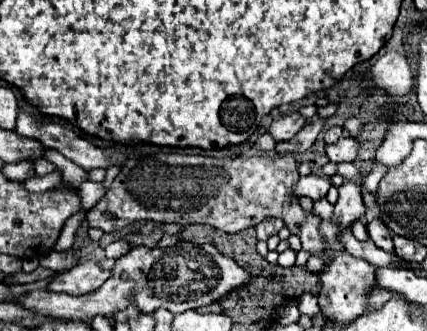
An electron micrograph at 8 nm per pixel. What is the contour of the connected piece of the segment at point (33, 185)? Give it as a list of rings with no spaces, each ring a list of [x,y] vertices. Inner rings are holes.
[[[60,171],[50,173],[50,175],[44,175],[44,177],[40,177],[40,179],[28,179],[28,181],[24,183],[24,187],[26,187],[30,193],[44,193],[44,191],[48,191],[48,189],[52,189],[52,187],[60,187],[60,185],[62,185],[62,175],[60,175]]]

